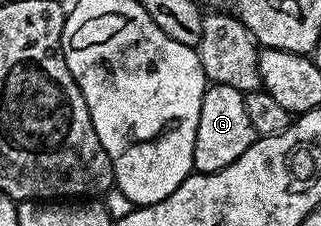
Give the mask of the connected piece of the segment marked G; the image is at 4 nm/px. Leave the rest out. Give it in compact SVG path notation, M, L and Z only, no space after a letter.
M207 84L200 103L200 123L194 127L194 169L200 173L220 171L240 159L255 139L244 94L236 87Z

